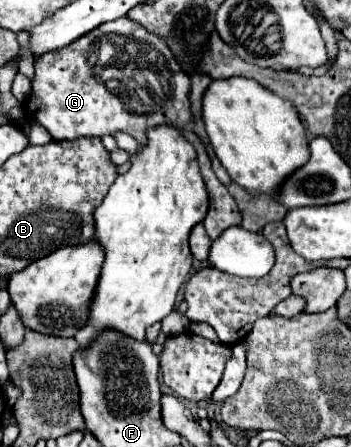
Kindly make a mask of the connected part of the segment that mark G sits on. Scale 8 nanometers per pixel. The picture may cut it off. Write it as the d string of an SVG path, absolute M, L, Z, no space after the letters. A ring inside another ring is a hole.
M119 17L117 21L99 25L93 33L81 37L81 41L73 41L73 45L65 49L57 49L57 53L45 53L45 57L35 65L31 94L24 109L33 113L33 121L43 125L55 141L85 135L103 137L123 131L145 147L147 129L157 125L183 129L191 121L189 89L189 75L181 69L169 47L139 23ZM137 65L161 65L161 97L157 95L157 101L151 97L151 87L133 85L133 71ZM111 79L117 79L119 85L123 85L123 93L105 87Z

